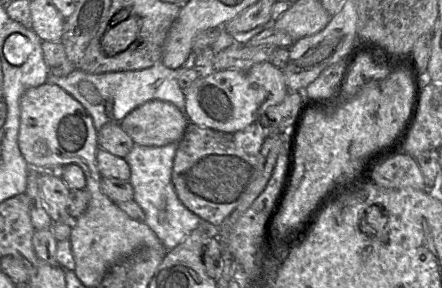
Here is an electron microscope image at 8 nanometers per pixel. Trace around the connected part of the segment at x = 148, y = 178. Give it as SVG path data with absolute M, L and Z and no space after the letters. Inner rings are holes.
M178 142L161 147L134 144L124 158L130 167L130 184L134 201L145 213L145 224L155 233L165 249L177 247L193 231L202 226L202 220L189 211L179 200L172 183L172 169Z

